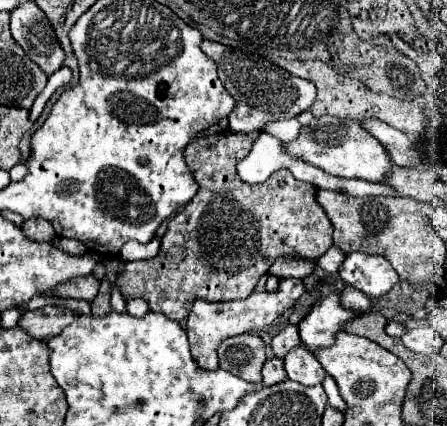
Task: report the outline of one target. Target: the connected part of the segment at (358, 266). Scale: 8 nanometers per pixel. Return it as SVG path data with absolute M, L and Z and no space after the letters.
M350 253L338 273L344 283L374 297L386 295L398 283L398 275L392 265L378 255Z

